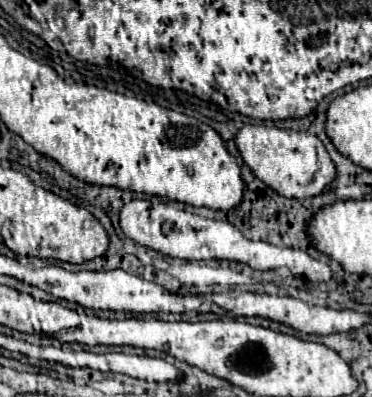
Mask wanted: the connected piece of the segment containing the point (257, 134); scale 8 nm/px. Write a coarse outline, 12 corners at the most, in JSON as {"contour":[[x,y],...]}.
{"contour":[[246,124],[236,146],[284,198],[320,196],[334,162],[318,136]]}

